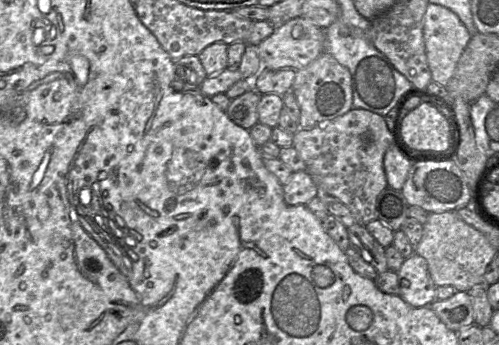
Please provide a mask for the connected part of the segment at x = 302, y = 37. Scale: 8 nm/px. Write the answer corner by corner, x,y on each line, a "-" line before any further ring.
299,16
275,27
274,32
256,47
256,51
262,67
270,70
284,68
299,70
309,65
324,52
324,29

